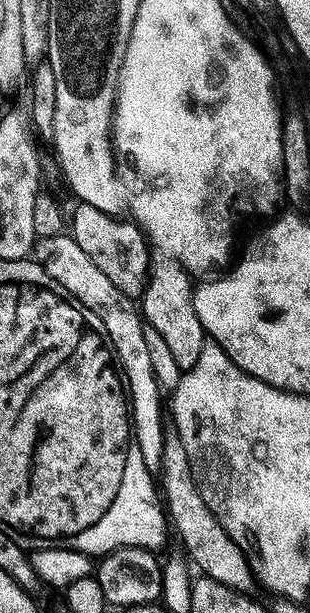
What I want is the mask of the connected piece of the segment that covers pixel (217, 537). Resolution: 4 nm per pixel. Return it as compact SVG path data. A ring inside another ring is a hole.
M179 436L166 437L159 471L159 484L160 487L161 484L164 487L165 508L172 529L174 526L192 565L196 569L198 567L204 577L211 578L225 587L241 593L252 593L253 586L256 587L257 584L256 575L246 555L219 524L213 510L206 504L201 490L196 486L187 450L183 448L183 440Z

